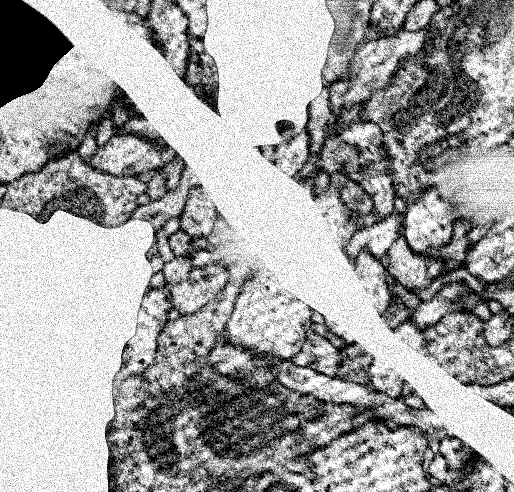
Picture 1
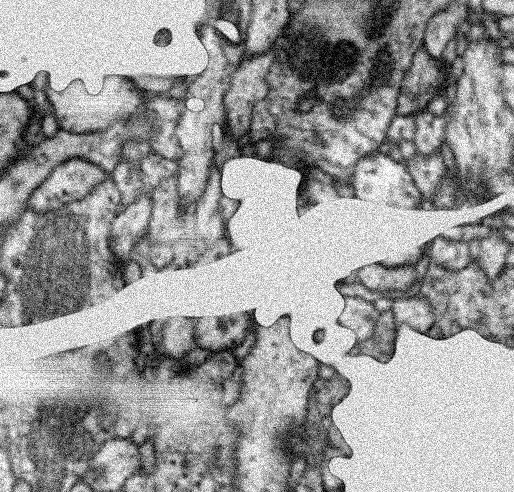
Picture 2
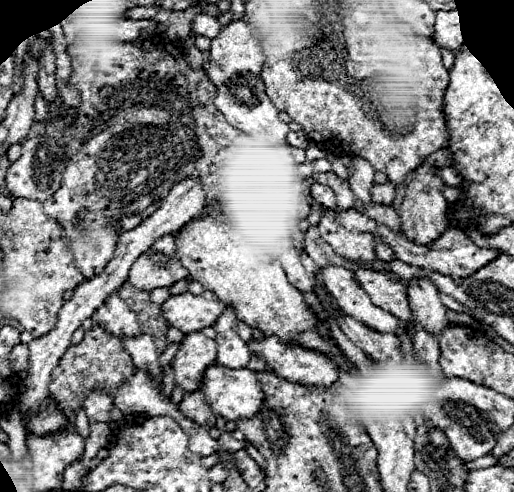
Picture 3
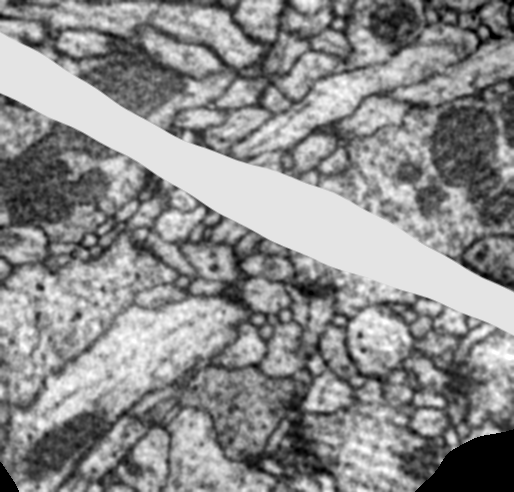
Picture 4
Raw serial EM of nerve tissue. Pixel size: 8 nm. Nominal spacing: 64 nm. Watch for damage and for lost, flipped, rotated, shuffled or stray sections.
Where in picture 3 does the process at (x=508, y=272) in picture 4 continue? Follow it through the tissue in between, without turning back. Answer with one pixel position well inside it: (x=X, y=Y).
(x=248, y=467)

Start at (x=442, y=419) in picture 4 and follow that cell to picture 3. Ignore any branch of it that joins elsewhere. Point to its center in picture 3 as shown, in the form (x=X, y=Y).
(x=97, y=406)

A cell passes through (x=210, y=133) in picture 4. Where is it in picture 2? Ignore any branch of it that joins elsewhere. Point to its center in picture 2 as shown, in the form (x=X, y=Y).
(x=165, y=225)

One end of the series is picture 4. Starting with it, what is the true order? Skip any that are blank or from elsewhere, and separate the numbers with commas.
4, 2, 1, 3

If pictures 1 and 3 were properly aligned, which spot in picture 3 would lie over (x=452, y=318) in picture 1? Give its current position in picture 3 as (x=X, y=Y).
(x=128, y=378)

